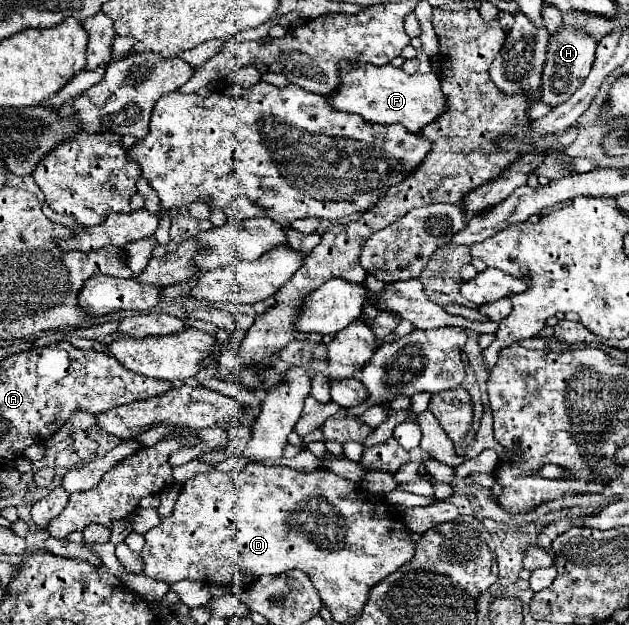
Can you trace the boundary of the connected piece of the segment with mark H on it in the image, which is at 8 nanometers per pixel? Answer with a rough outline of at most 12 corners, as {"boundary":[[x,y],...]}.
{"boundary":[[550,34],[542,102],[566,102],[590,74],[596,38]]}

